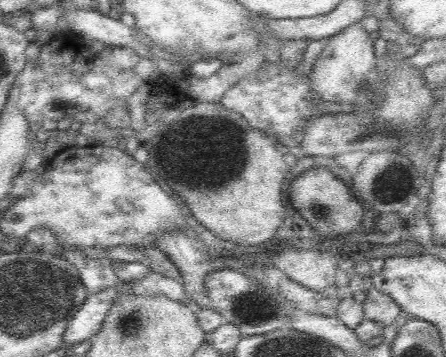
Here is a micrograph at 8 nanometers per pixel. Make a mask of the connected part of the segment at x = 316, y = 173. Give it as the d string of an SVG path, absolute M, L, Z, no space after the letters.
M316 165L314 169L310 167L299 173L289 186L287 200L315 230L331 236L346 235L350 230L355 230L364 215L363 206L351 187L324 165Z

